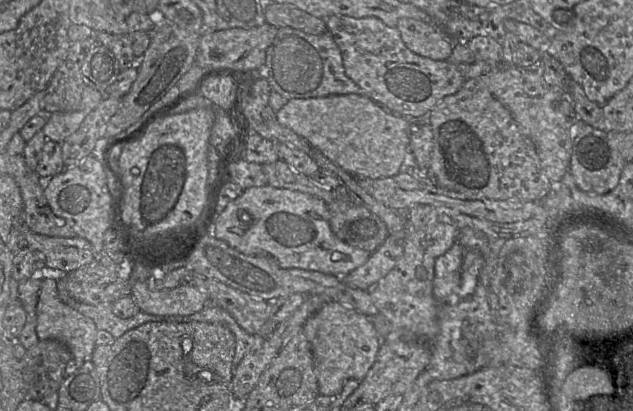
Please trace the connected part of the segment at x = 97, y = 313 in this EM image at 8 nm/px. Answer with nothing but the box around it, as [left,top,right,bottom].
[56,274,163,338]

